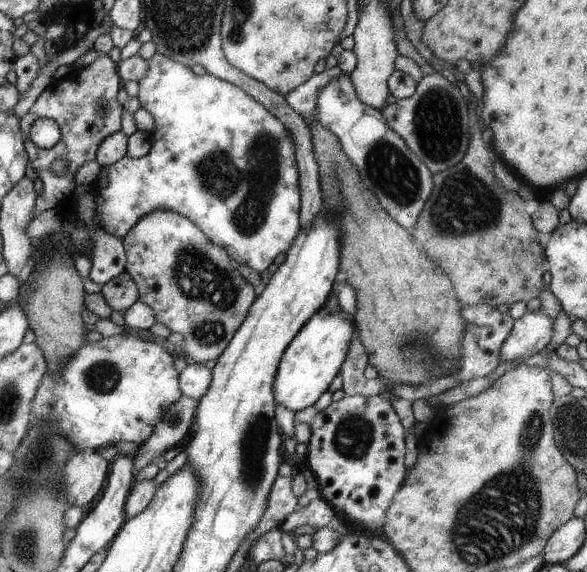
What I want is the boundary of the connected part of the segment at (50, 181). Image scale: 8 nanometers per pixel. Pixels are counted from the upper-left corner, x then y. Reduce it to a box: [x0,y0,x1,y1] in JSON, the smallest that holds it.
[19,55,125,219]

